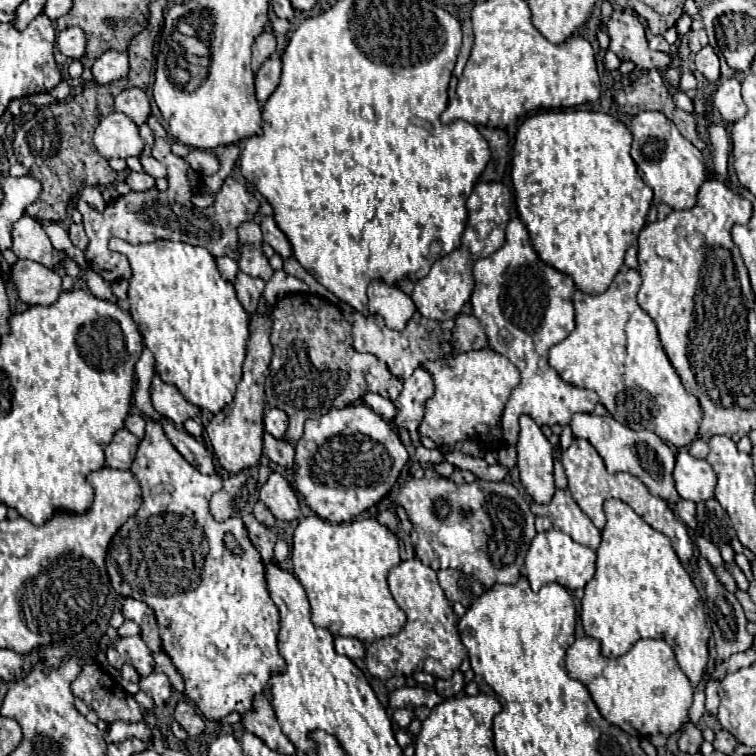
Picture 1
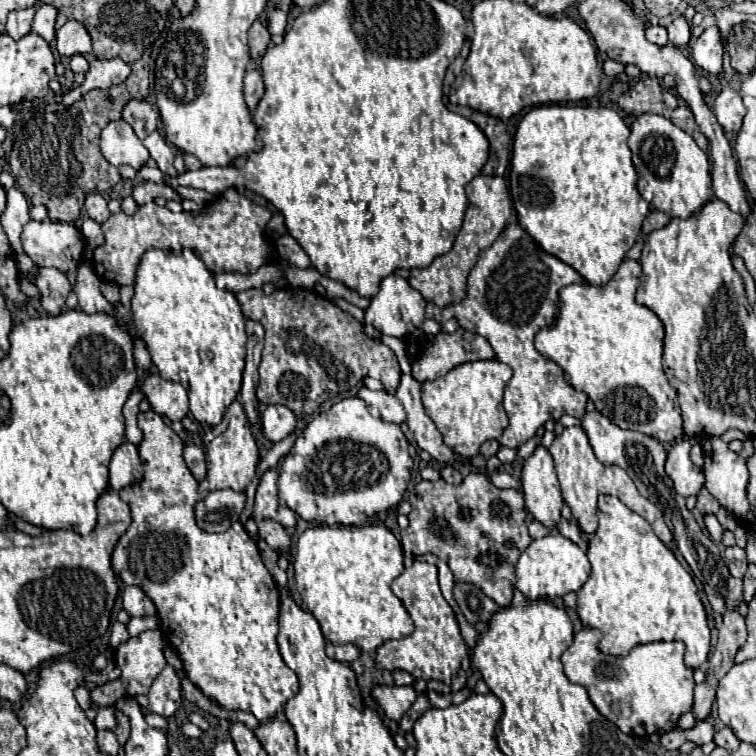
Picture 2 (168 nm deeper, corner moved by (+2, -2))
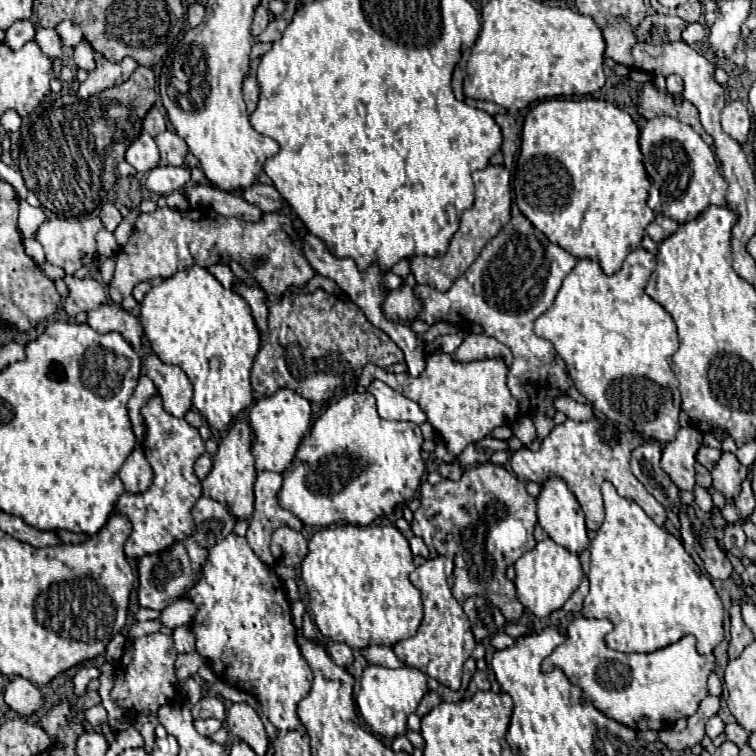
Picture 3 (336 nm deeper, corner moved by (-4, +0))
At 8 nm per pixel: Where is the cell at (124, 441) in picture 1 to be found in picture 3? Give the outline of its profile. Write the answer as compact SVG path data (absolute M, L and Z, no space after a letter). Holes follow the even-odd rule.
M136 447L128 459L124 461L124 465L118 471L124 489L128 493L142 493L152 485L152 467L148 465L144 453L140 447Z

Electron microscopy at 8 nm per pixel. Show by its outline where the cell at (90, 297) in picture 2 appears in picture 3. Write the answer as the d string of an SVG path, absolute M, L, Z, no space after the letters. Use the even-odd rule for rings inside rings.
M102 303L98 309L88 311L88 325L96 329L98 333L118 331L134 347L142 345L144 331L142 331L140 321L116 303Z

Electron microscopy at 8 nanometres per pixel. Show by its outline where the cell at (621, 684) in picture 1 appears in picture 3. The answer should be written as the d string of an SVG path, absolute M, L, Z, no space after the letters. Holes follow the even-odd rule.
M574 619L568 627L568 639L558 645L550 657L546 657L546 669L558 667L566 673L570 683L580 685L584 697L594 703L606 717L634 729L634 731L662 731L674 727L674 723L682 717L690 717L696 713L700 701L708 695L706 679L714 671L714 655L700 655L696 651L696 639L692 635L682 637L678 643L662 647L652 653L618 653L606 647L604 637L612 631L612 623L608 619Z

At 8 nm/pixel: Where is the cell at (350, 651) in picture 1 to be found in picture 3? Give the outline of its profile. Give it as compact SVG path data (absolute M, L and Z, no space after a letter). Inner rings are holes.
M332 643L332 645L328 647L328 653L330 653L330 657L334 659L334 663L340 665L340 667L348 667L348 665L352 665L352 661L354 661L352 649L350 649L348 645L344 645L344 643Z

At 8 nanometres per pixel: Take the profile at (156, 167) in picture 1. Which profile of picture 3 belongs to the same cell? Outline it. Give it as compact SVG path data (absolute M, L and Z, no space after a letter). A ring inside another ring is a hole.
M254 183L252 187L244 189L242 199L246 199L246 203L256 205L258 209L262 209L264 213L268 211L278 211L282 205L282 197L280 193L272 187L272 185L262 185L262 183Z

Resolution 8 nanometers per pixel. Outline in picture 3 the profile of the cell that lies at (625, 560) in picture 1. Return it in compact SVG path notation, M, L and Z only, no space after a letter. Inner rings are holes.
M602 483L602 497L606 507L606 517L602 527L596 531L590 543L590 593L584 599L582 615L588 619L608 619L614 629L606 635L606 645L622 653L650 653L670 643L676 643L684 635L696 637L696 647L700 655L710 655L714 647L724 639L724 609L716 595L710 579L702 577L692 557L684 551L682 543L672 537L666 529L658 527L640 505L624 499L616 493L614 485Z

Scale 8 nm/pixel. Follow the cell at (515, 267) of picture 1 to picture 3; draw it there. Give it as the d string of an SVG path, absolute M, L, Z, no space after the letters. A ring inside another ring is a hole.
M514 215L510 223L506 223L502 231L484 245L480 257L446 293L428 285L416 285L416 295L424 303L418 319L430 325L436 321L448 321L464 331L472 331L472 321L478 321L486 335L504 343L514 355L508 371L508 389L518 401L518 411L526 417L554 417L554 401L574 383L568 375L566 363L554 351L554 345L536 337L534 319L552 307L562 279L574 269L574 265L574 255L550 243L524 215Z

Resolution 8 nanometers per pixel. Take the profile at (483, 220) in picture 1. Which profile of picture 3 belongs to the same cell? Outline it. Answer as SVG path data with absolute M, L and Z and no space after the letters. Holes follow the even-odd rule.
M488 165L482 171L472 173L476 185L476 201L470 209L466 209L460 217L460 229L450 241L448 251L442 257L412 257L412 275L416 277L418 285L430 285L438 291L448 291L450 285L476 261L482 247L498 235L498 231L510 221L510 205L512 205L512 191L510 191L510 171L500 165Z

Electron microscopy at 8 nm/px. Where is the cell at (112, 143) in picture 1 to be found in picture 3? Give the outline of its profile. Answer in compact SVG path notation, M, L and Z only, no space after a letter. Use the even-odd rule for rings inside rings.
M142 131L134 139L134 143L130 143L130 147L126 149L126 161L140 173L146 173L160 163L158 147L156 147L154 139L150 135L146 135L146 131Z

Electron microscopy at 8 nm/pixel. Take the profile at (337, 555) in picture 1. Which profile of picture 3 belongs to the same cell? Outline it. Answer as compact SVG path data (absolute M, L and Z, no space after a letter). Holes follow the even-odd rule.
M334 525L320 529L308 541L308 555L302 561L302 581L308 591L308 611L324 639L346 643L352 649L392 647L402 639L414 637L422 623L422 599L408 575L416 569L406 537L394 527L356 527Z

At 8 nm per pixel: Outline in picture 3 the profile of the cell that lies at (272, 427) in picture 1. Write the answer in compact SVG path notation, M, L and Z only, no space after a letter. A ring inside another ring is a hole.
M280 389L272 397L264 397L254 403L248 419L250 419L250 427L254 431L254 439L256 439L252 445L252 453L254 453L258 471L282 473L290 465L290 461L298 449L298 443L310 429L310 413L312 413L310 403L290 389Z

